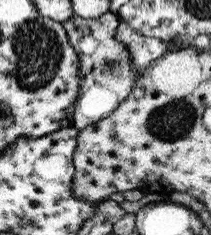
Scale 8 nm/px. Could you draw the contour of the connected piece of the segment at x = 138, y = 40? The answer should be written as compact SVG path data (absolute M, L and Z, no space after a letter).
M121 21L118 26L116 39L128 47L132 66L138 73L169 49L159 38L142 36L134 32L124 21Z

